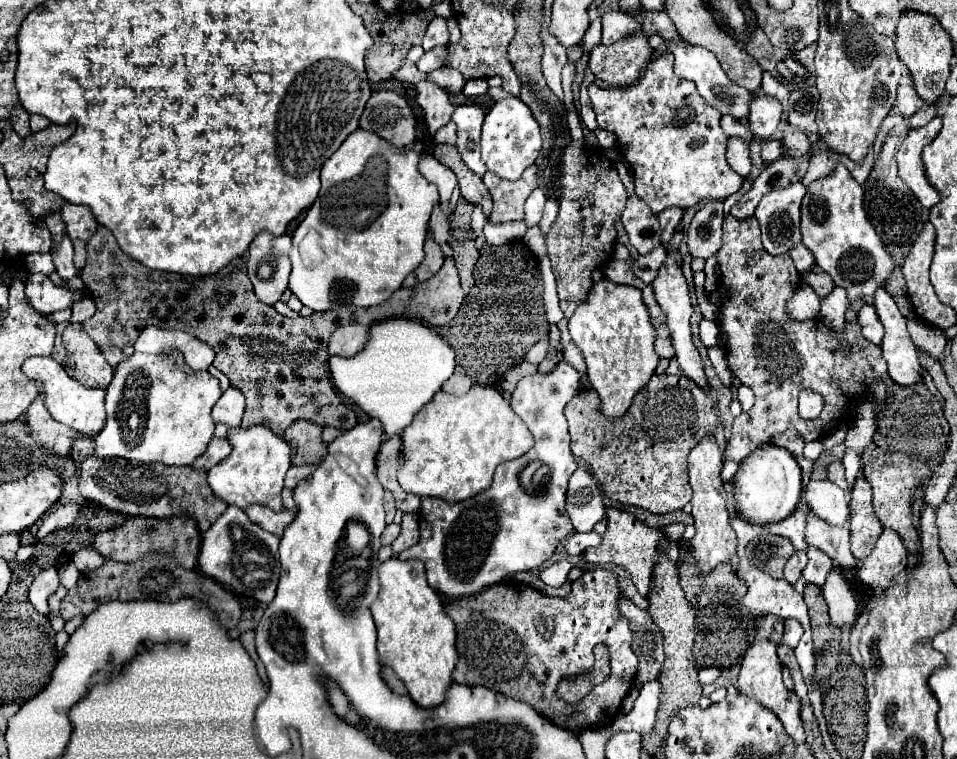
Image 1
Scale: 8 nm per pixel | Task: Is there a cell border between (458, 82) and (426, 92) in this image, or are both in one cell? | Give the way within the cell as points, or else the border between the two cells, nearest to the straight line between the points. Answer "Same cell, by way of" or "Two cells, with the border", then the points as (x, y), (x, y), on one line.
Two cells, with the border (428, 79), (431, 80), (431, 82), (437, 84), (437, 86), (443, 88), (443, 90), (446, 90), (448, 91), (448, 93), (450, 93)

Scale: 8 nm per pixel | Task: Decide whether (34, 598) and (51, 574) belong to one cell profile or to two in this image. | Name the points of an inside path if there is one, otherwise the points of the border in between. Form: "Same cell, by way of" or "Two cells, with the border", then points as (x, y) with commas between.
Same cell, by way of (38, 586)

